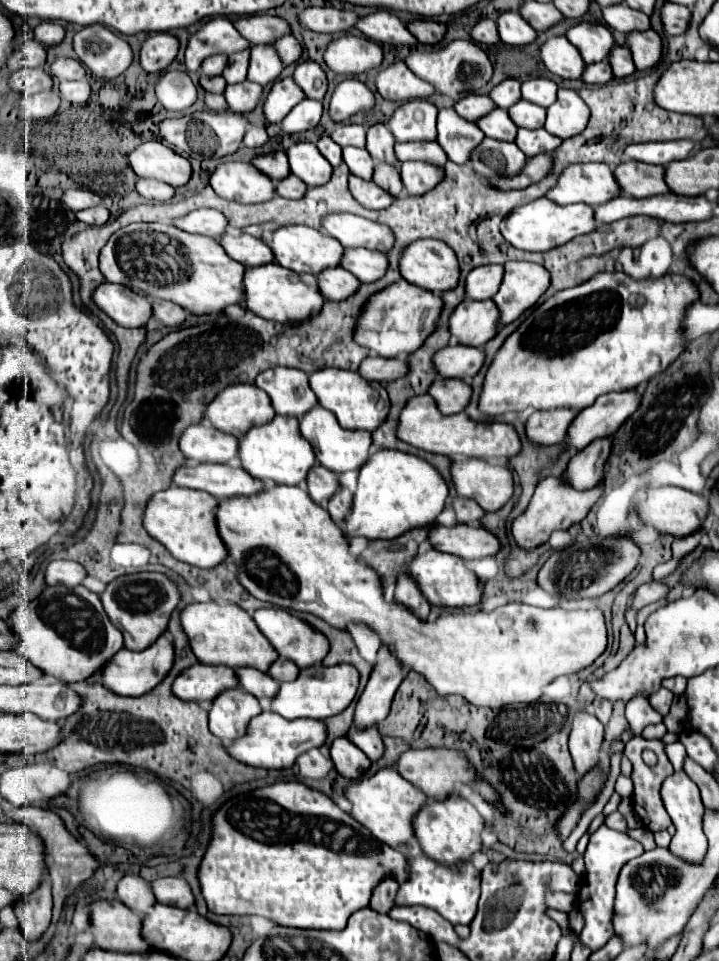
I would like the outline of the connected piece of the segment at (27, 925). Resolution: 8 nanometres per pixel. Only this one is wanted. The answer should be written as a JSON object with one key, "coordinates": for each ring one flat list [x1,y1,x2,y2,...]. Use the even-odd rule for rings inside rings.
{"coordinates":[[46,877,44,883,40,883,38,891,32,895,32,899,24,899,16,903,14,913,20,921,20,931,28,943,38,941,44,931,50,927,52,921,52,895,50,895,50,879]]}

